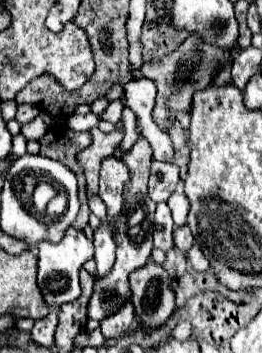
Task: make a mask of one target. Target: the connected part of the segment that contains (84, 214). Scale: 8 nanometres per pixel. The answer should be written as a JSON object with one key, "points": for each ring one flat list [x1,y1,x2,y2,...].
{"points":[[79,170,79,174,77,174,77,180,79,180,79,202,81,202,81,210,79,210,79,214,77,214,77,220,75,220,71,226,77,228,77,230,83,230,83,228,87,226,87,222,89,222,91,210,89,210,89,206,87,206,87,196,85,196,85,176,81,174,81,170]]}

